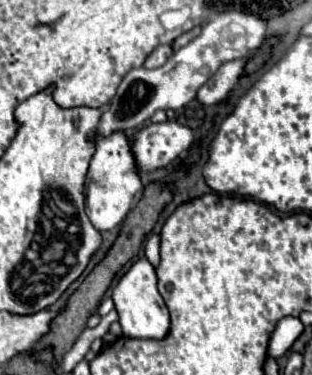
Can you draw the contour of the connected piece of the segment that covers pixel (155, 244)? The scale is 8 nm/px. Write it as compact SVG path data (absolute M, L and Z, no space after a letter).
M151 234L145 242L145 256L147 260L157 266L159 264L159 236L157 234Z

